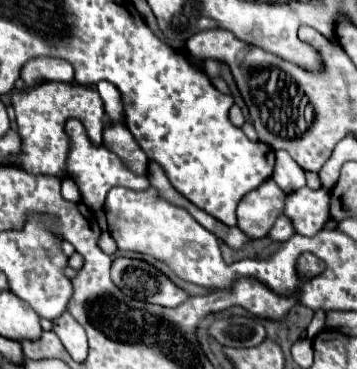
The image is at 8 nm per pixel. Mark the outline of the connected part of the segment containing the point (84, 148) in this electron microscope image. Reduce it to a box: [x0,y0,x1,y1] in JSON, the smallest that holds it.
[66,119,150,211]

